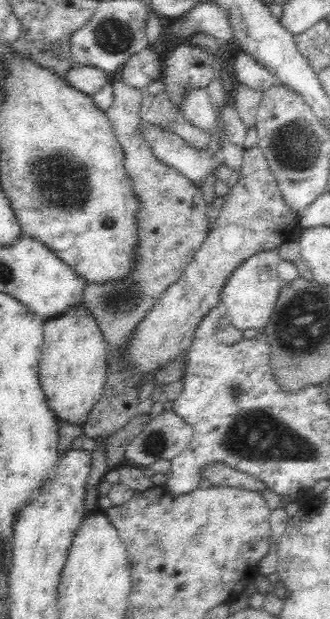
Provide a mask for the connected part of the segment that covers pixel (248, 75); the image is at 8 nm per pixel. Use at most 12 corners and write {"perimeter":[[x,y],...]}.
{"perimeter":[[250,54],[235,56],[234,80],[265,92],[276,76]]}

